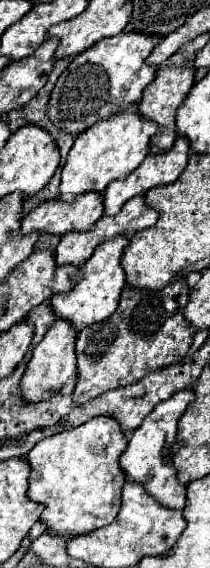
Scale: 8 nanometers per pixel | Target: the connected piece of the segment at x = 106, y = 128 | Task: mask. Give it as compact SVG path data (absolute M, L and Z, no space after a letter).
M134 104L130 112L122 112L122 116L114 116L114 120L102 120L102 124L94 124L90 132L82 132L82 136L76 138L62 168L60 198L72 202L74 196L90 190L104 192L112 180L122 180L128 176L146 158L146 148L150 148L150 136L154 136L154 132L154 124L138 116L138 104Z

